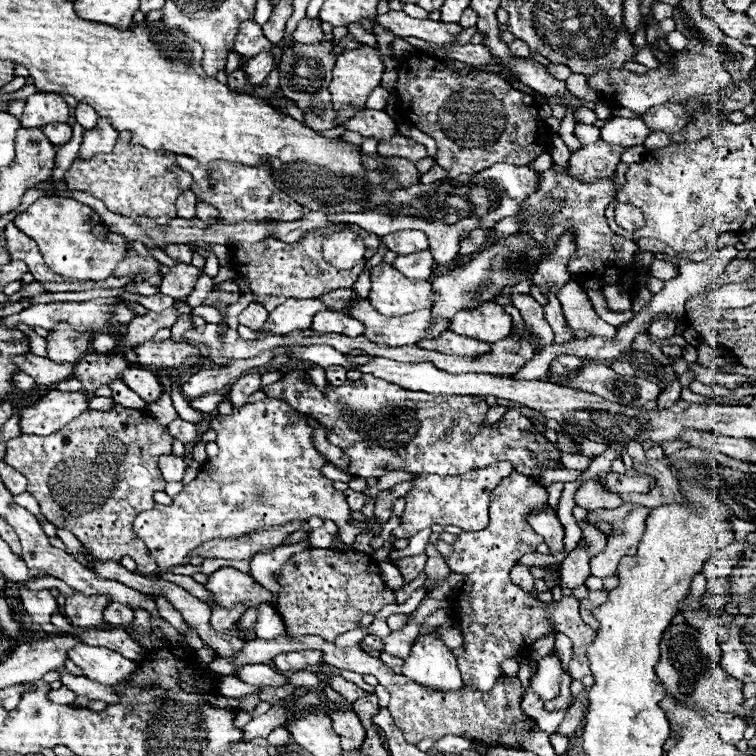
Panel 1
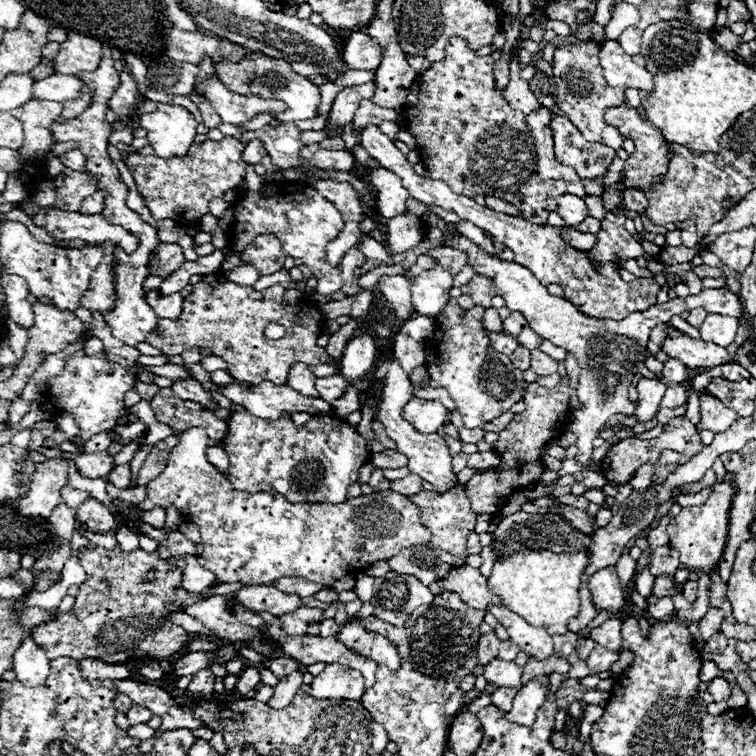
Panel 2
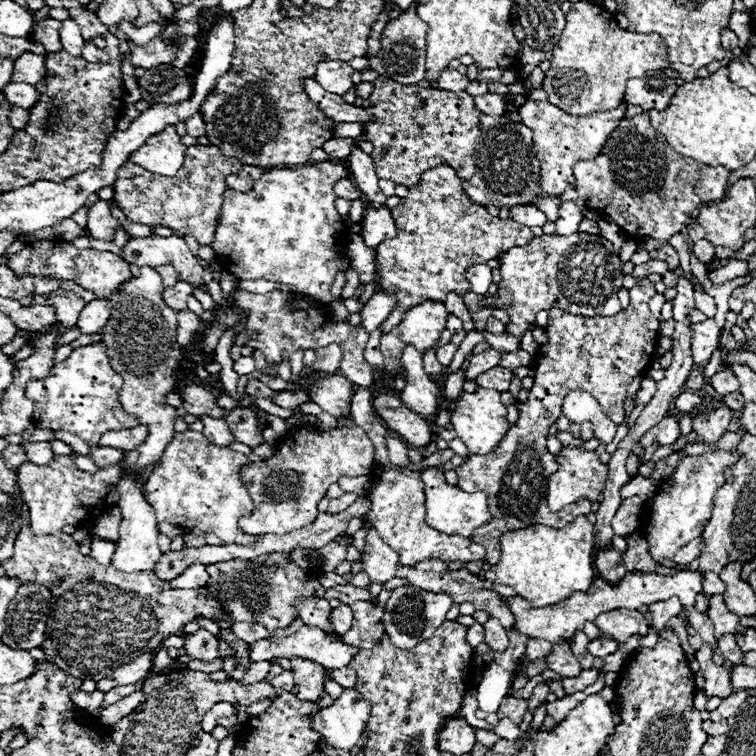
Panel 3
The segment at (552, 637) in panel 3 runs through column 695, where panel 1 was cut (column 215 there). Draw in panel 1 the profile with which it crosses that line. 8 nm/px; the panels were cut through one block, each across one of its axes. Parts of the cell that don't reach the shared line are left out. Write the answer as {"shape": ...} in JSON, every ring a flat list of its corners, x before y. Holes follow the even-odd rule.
{"shape":[[220,568,208,576,204,588,214,596,218,606,234,606,236,602,248,602,248,608,258,606,260,602,274,604,272,594,268,594,252,576,238,572,236,568]]}

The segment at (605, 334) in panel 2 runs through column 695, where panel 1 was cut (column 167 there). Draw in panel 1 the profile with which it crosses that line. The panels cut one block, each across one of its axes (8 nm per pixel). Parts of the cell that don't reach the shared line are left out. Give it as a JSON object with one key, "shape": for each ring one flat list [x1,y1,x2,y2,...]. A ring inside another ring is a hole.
{"shape":[[124,292,119,294,118,297,121,297,124,301,137,302,146,306,148,310,152,312,162,312,166,308,170,308,174,304,174,298,166,296,166,294,156,294,154,296,142,296,129,292]]}

